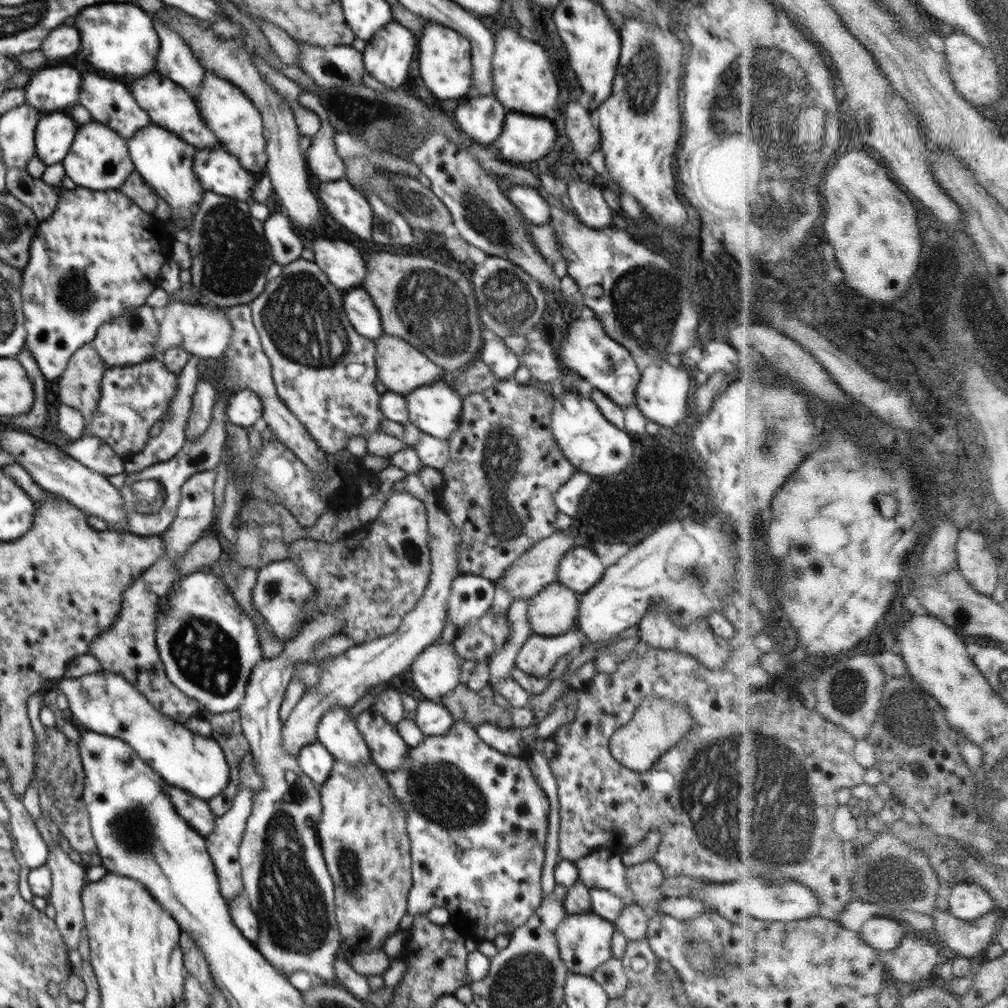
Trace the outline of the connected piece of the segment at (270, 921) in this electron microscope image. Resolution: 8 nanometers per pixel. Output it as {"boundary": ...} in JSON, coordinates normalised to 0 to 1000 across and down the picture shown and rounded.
{"boundary":[[[324,603],[313,614],[308,615],[299,627],[282,638],[281,645],[271,654],[262,653],[254,658],[248,670],[243,691],[237,703],[239,722],[246,734],[248,751],[254,755],[254,766],[260,771],[262,782],[252,788],[252,800],[245,812],[245,818],[237,839],[238,860],[242,885],[246,890],[249,902],[256,910],[256,931],[252,938],[262,950],[277,962],[283,969],[302,962],[313,972],[334,974],[332,968],[333,944],[338,935],[338,927],[332,910],[332,887],[329,871],[325,867],[317,839],[314,819],[320,807],[316,781],[312,779],[307,770],[298,764],[294,751],[280,742],[280,716],[278,716],[278,699],[291,672],[294,660],[309,656],[311,645],[315,638],[331,630],[343,630],[338,627],[338,609],[334,603]]]}

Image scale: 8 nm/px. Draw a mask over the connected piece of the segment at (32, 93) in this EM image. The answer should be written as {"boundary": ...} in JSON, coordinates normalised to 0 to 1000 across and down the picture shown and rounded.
{"boundary":[[[48,67],[34,73],[34,77],[29,76],[25,102],[43,112],[69,107],[78,103],[80,85],[81,75],[73,67]]]}

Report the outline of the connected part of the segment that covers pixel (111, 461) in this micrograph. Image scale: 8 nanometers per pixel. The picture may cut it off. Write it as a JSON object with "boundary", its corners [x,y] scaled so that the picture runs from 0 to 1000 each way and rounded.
{"boundary":[[[80,433],[61,446],[97,470],[111,472],[123,468],[123,456],[99,435]]]}

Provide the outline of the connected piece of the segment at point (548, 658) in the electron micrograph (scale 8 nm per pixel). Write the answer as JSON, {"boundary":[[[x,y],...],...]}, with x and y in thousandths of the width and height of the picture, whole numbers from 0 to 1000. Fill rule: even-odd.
{"boundary":[[[570,624],[552,631],[528,629],[516,644],[511,660],[522,669],[542,670],[556,652],[577,645],[581,638],[583,635]]]}

